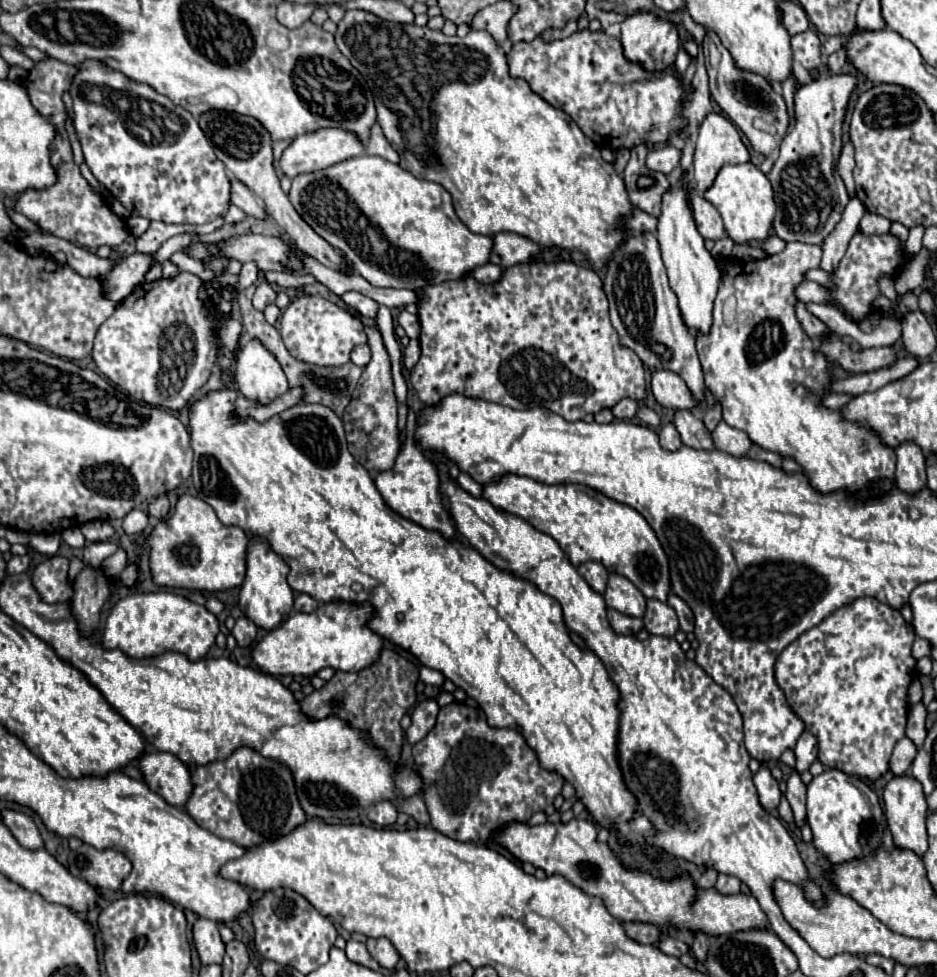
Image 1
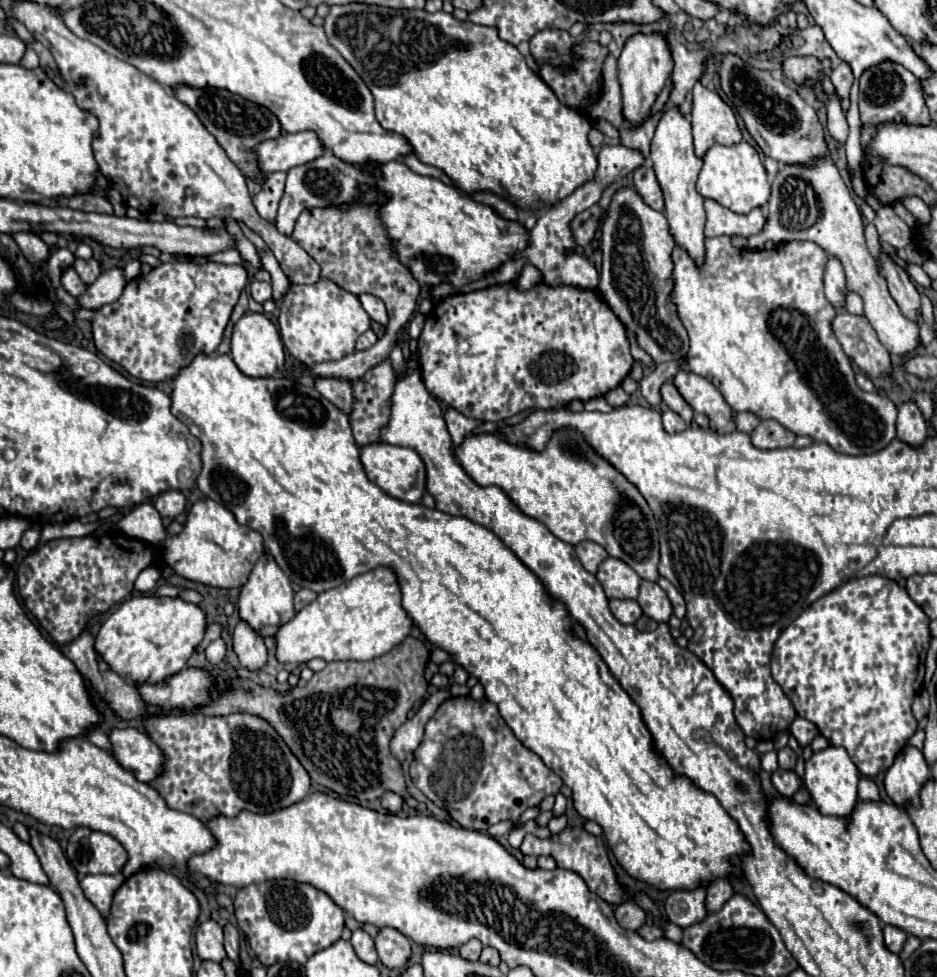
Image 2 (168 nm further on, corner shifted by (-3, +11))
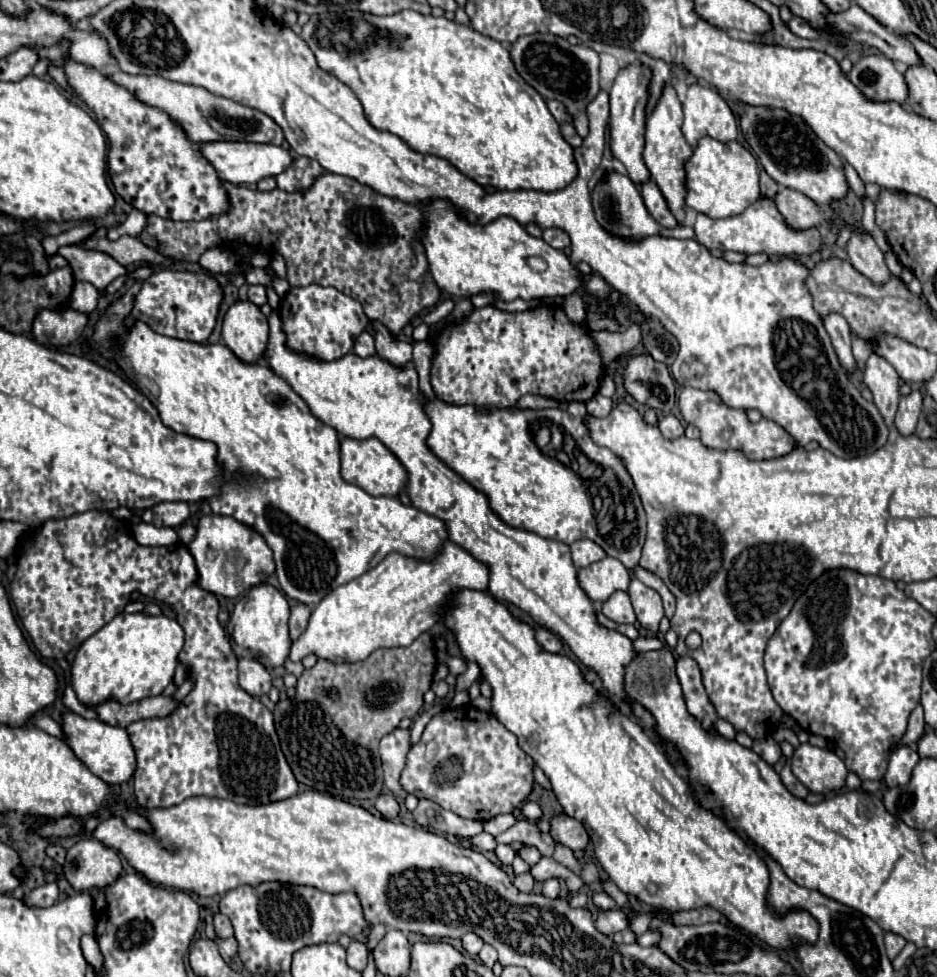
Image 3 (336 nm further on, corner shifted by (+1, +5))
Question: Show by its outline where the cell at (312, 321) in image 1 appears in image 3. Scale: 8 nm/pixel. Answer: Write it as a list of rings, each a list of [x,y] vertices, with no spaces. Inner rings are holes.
[[[299,286],[291,288],[277,308],[281,316],[281,328],[287,336],[287,346],[293,352],[305,354],[319,362],[333,362],[343,358],[353,350],[355,338],[367,328],[369,318],[363,312],[363,306],[353,300],[351,296],[341,294],[337,288],[331,286]]]

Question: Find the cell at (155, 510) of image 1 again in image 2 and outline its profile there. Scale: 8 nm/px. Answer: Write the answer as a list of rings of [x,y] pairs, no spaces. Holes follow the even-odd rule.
[[[175,490],[163,492],[163,494],[157,496],[157,500],[155,500],[153,506],[155,506],[155,510],[161,516],[175,518],[175,516],[179,516],[185,510],[185,496],[181,492],[175,492]]]

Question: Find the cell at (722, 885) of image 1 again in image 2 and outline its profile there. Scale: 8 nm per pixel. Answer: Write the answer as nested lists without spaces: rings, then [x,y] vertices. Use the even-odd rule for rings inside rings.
[[[715,880],[707,888],[707,898],[705,898],[705,908],[707,912],[719,912],[723,904],[733,896],[733,886],[729,880]]]

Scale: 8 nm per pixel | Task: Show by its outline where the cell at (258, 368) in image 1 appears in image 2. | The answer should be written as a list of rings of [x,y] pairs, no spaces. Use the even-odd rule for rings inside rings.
[[[247,312],[243,314],[235,326],[231,336],[231,356],[247,376],[273,376],[283,368],[285,362],[285,348],[275,324],[261,312]]]

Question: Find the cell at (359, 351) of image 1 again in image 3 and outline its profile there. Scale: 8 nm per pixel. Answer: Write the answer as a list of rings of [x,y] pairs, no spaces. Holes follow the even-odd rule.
[[[363,332],[357,340],[355,340],[355,348],[353,352],[361,358],[367,358],[367,356],[373,356],[375,354],[375,340],[369,332]]]

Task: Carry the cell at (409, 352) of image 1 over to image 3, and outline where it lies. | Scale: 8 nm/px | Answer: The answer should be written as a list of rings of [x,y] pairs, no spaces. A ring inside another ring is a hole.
[[[377,438],[341,440],[341,476],[343,480],[363,488],[371,496],[399,496],[407,488],[407,470],[399,458]]]

